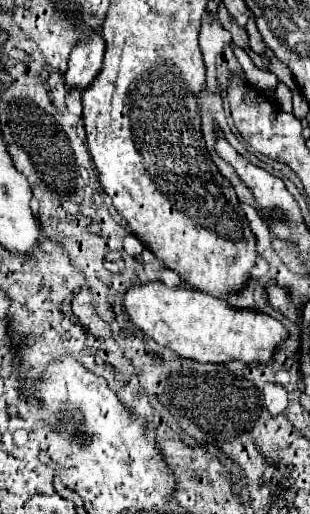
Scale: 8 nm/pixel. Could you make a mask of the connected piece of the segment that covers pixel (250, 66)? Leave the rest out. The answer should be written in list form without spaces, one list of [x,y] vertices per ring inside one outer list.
[[[234,47],[234,55],[236,55],[236,59],[238,59],[238,63],[240,63],[242,71],[244,71],[244,77],[246,77],[254,87],[258,87],[258,89],[262,89],[262,91],[276,91],[278,77],[276,77],[274,73],[258,69],[258,67],[252,63],[252,59],[248,57],[248,53],[246,53],[244,49],[240,49],[240,47]]]

